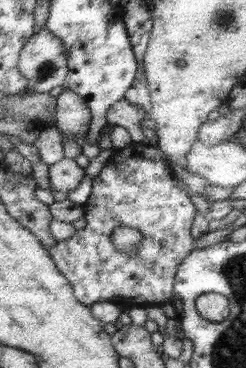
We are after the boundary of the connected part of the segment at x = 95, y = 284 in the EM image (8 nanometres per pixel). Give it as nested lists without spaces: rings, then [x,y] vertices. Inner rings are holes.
[[[131,142],[115,151],[108,164],[95,178],[94,193],[89,201],[87,226],[72,239],[60,241],[51,249],[63,274],[75,286],[75,294],[81,302],[93,307],[101,301],[117,303],[122,309],[136,306],[163,305],[173,295],[176,272],[182,260],[194,249],[194,239],[190,235],[196,207],[186,191],[178,187],[173,166],[169,164],[159,148]],[[119,225],[125,225],[142,232],[141,249],[133,253],[119,253],[114,245],[113,233]]]

